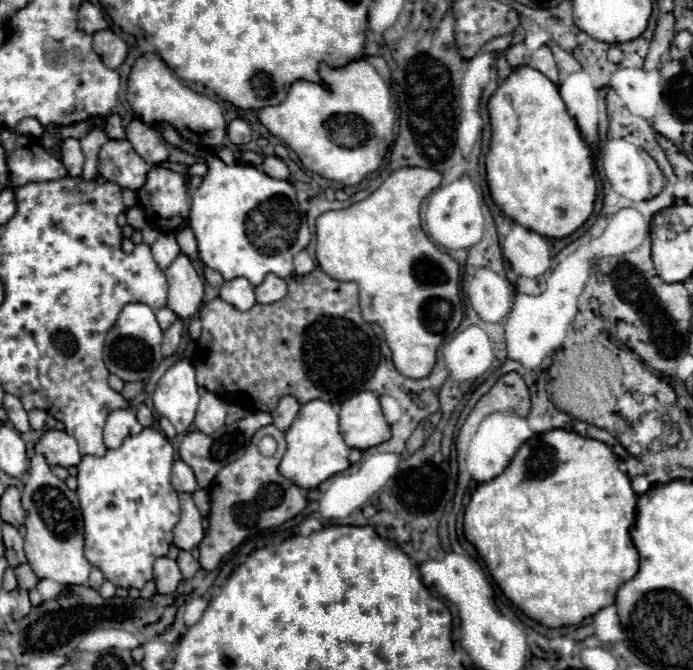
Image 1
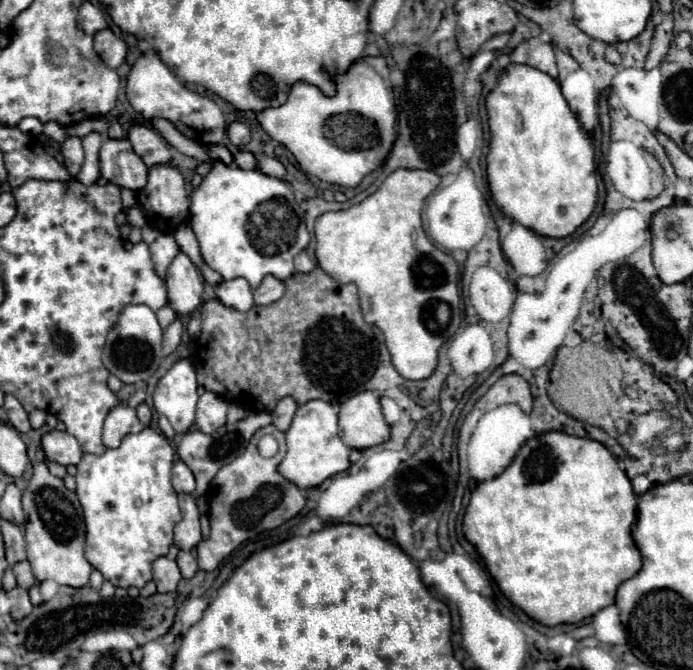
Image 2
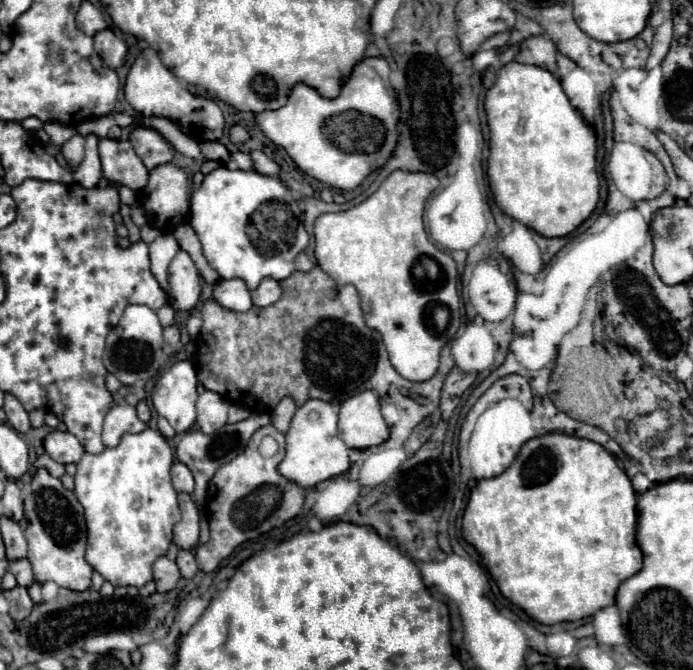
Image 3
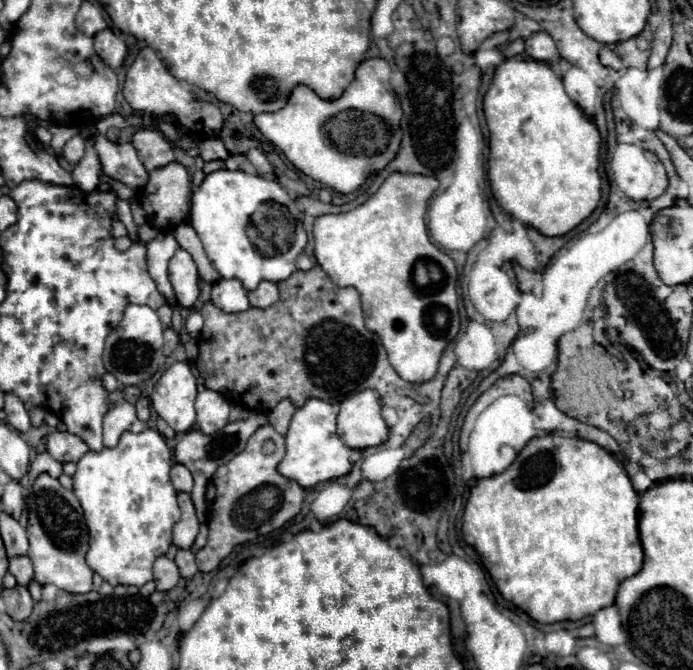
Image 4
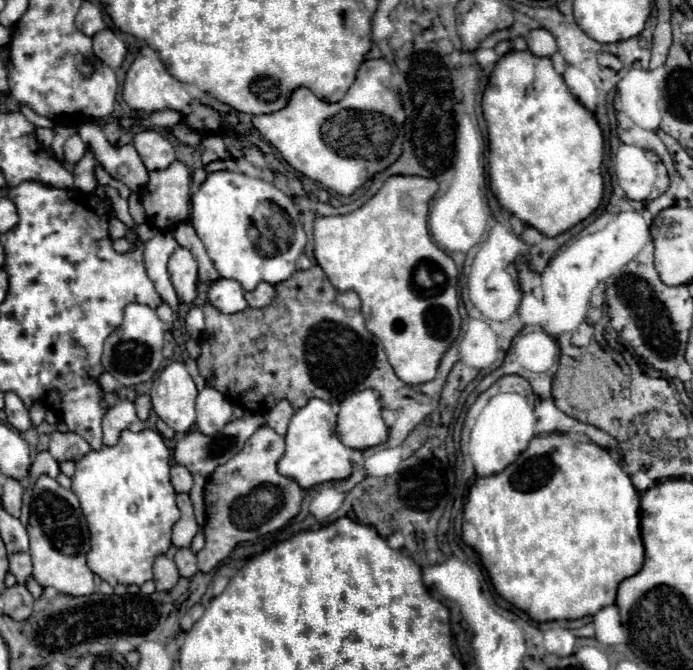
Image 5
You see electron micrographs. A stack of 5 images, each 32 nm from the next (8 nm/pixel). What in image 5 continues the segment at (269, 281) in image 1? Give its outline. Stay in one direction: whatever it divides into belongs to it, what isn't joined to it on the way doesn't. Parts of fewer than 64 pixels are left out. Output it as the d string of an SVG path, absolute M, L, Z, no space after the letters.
M258 284L252 292L246 292L244 298L248 302L248 306L252 308L264 308L264 304L268 304L268 300L272 300L272 296L276 296L276 290L272 284Z

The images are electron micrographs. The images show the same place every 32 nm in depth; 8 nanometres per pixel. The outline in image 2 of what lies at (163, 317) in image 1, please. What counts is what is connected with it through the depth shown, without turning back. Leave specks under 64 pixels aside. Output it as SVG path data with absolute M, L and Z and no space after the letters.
M170 306L160 308L160 310L156 312L156 316L158 316L158 322L160 322L160 326L162 326L162 328L170 326L170 324L176 320L176 312L174 312Z

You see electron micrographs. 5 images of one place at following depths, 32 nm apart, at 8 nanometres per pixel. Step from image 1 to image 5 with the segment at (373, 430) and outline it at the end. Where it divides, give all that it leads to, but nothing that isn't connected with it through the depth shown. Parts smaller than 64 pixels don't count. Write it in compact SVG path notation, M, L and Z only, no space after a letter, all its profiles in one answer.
M362 390L344 398L338 412L338 438L342 444L356 450L384 444L388 428L380 410L380 398L374 390Z

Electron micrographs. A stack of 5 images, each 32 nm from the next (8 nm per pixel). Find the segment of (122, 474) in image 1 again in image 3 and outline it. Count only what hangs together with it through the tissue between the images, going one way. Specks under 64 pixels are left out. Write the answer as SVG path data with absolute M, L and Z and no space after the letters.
M144 430L138 434L124 434L116 448L104 448L100 454L84 454L76 464L74 494L84 508L84 520L88 528L86 562L112 586L136 586L142 588L152 580L152 564L164 556L172 544L172 528L180 520L180 508L176 490L170 482L172 448L158 430Z

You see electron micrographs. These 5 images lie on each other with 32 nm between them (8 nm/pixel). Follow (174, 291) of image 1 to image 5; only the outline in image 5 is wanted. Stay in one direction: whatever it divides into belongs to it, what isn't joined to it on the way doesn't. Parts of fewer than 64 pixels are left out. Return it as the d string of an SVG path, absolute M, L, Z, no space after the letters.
M178 246L168 260L168 274L182 302L192 302L196 298L198 266L190 250Z

